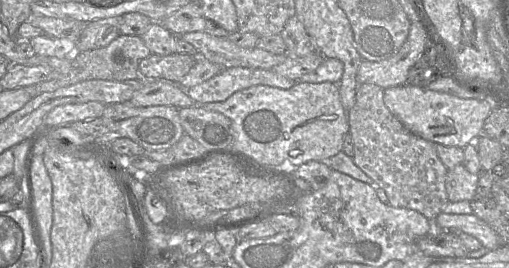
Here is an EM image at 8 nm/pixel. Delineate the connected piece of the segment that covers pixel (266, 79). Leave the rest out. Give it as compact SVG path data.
M232 67L223 68L211 79L186 91L196 102L212 103L223 102L235 92L256 85L289 89L297 82L275 73L272 69Z

